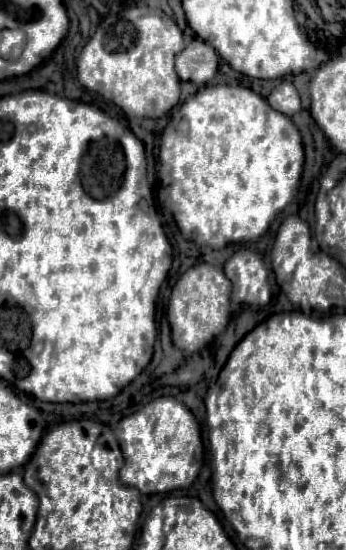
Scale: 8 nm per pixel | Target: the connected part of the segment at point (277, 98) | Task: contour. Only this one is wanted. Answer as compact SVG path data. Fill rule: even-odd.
M282 81L270 95L268 95L268 103L272 105L272 109L292 117L294 113L300 111L300 97L298 97L298 91L292 83L288 81Z

